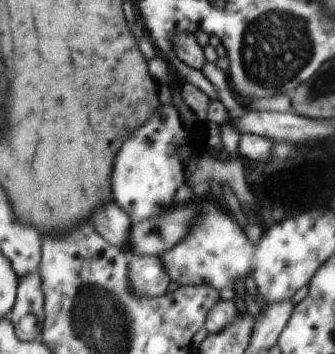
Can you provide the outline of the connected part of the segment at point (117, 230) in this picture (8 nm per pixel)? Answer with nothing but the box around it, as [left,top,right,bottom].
[95,203,133,251]

